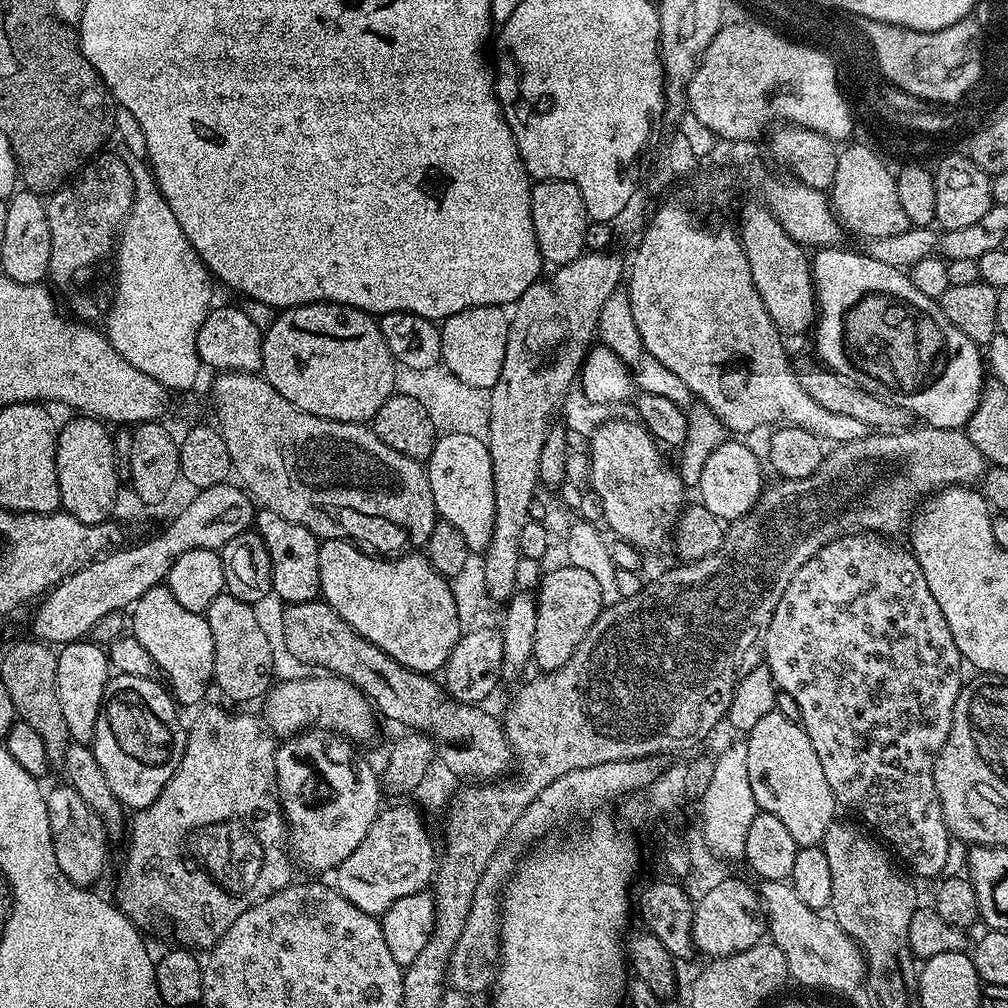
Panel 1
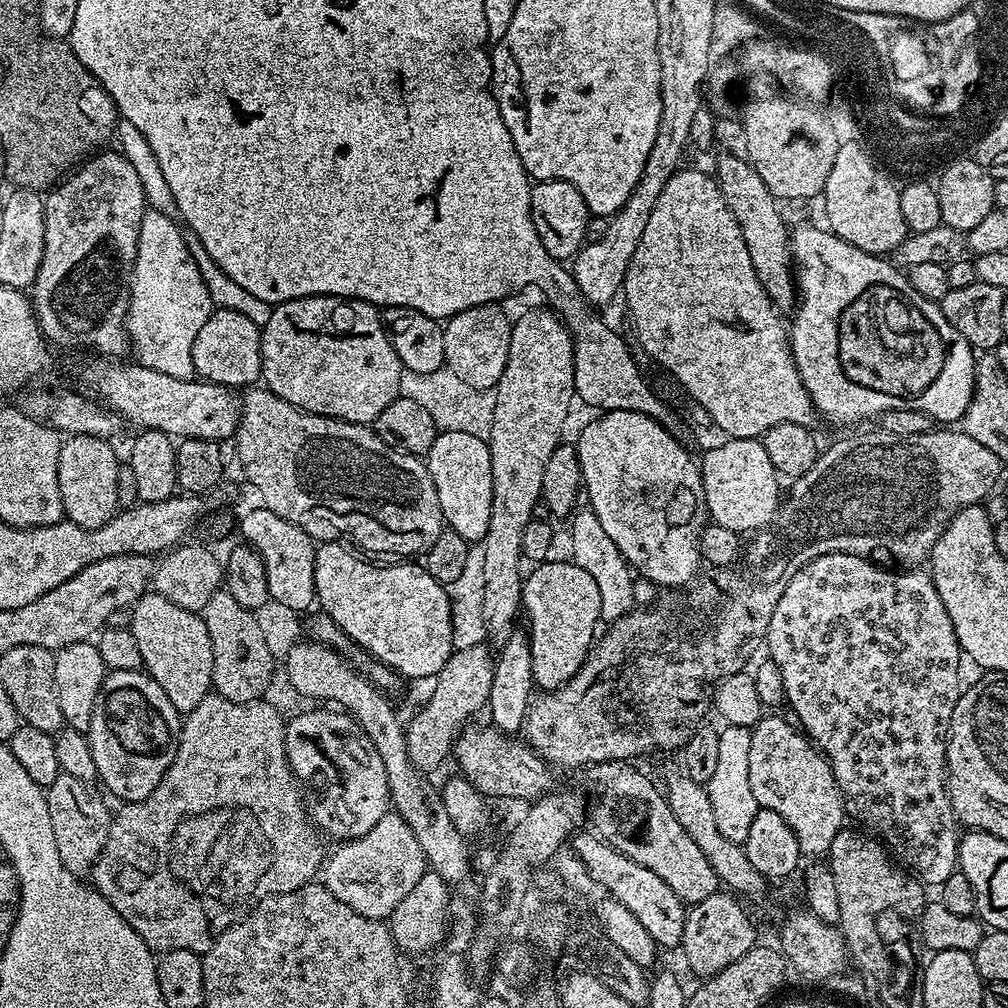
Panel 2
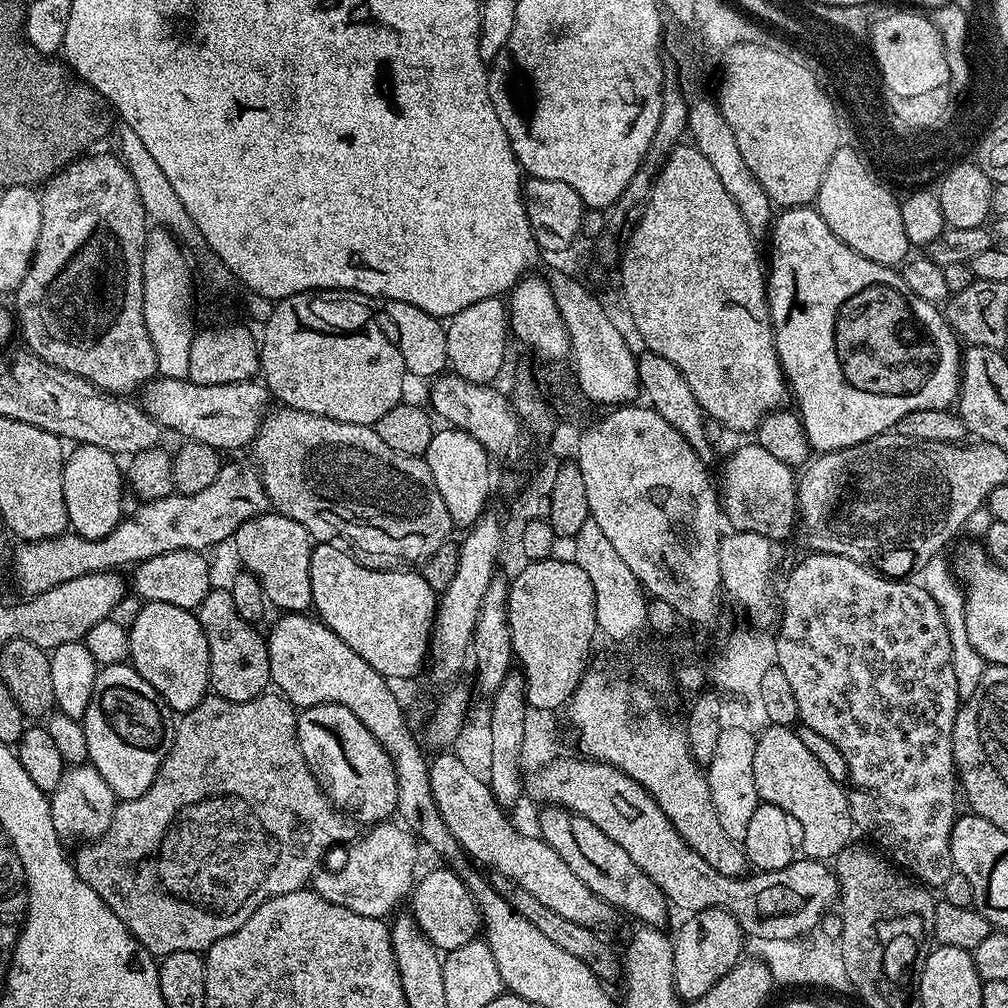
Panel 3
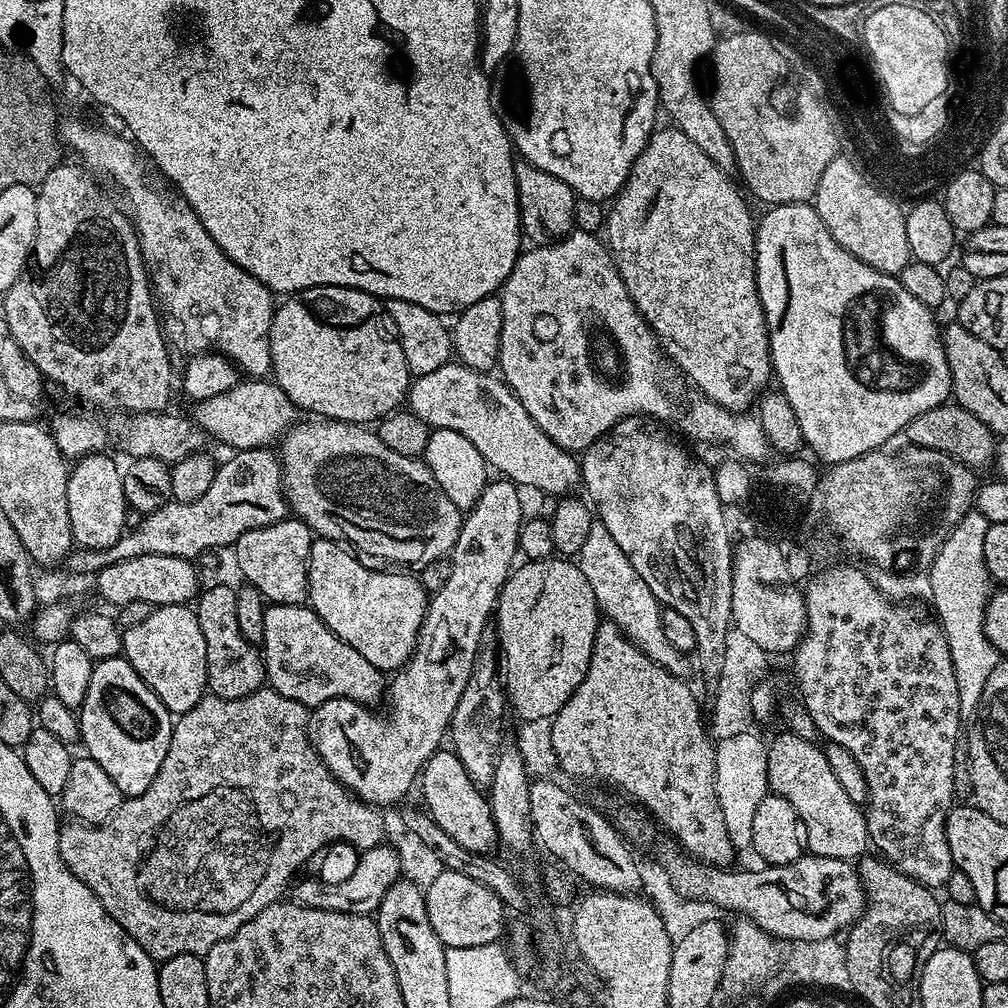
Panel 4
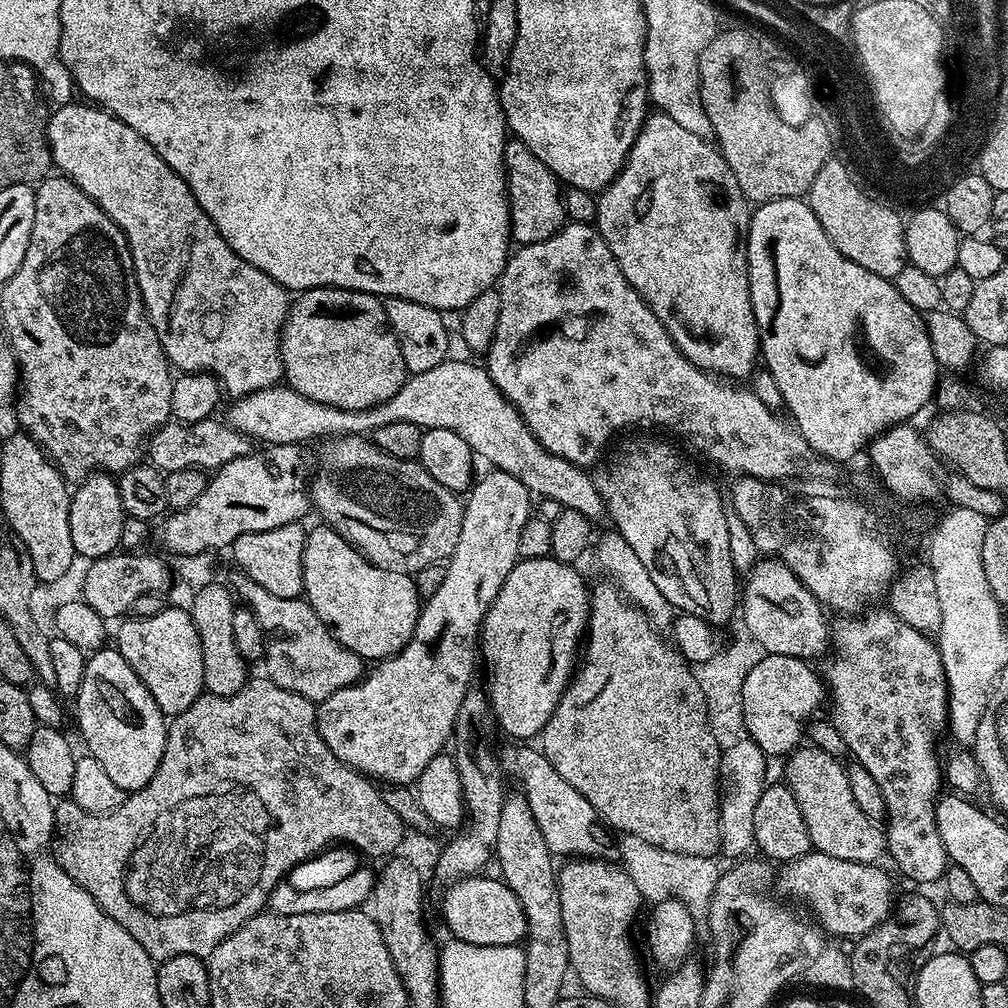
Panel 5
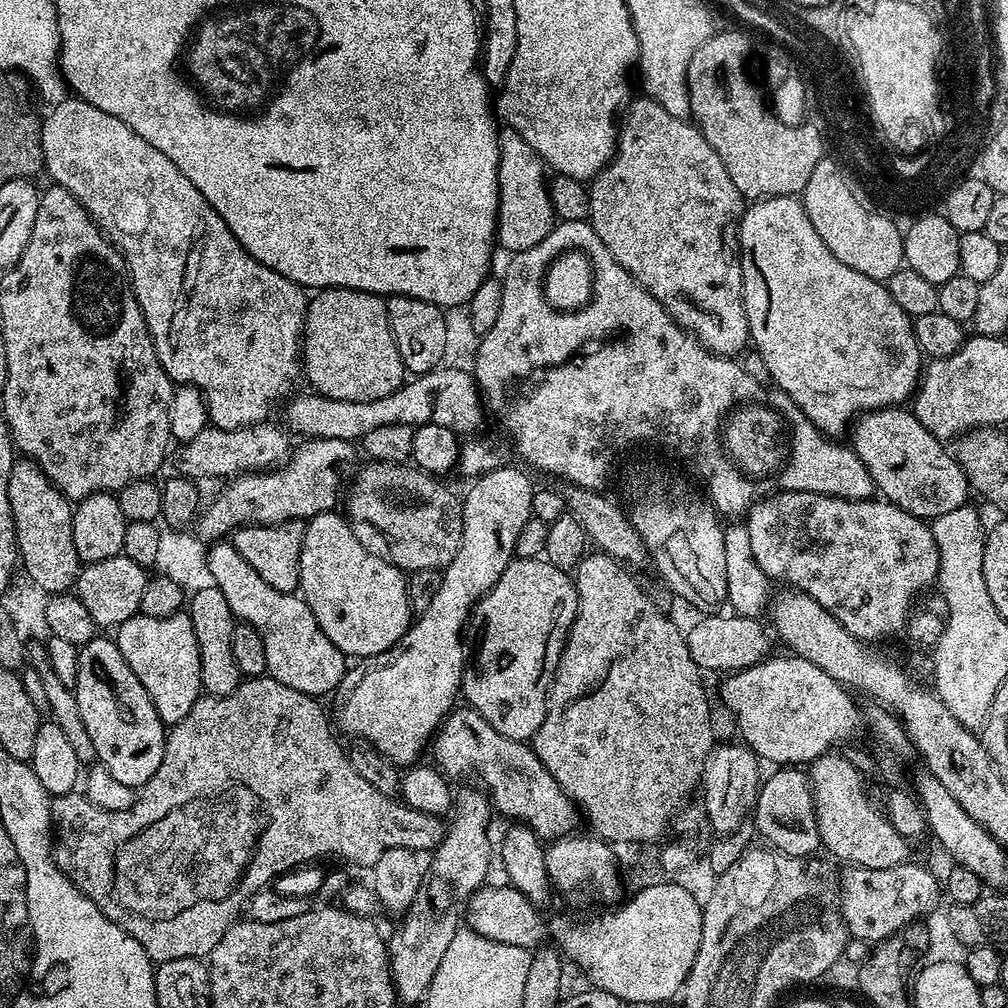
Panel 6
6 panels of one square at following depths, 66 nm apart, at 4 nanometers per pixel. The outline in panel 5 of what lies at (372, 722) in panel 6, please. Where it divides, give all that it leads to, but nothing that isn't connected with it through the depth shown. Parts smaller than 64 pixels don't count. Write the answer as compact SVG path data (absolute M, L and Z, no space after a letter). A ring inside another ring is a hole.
M488 470L481 480L479 477L467 493L462 534L458 534L458 546L446 561L442 586L438 586L435 594L423 601L410 642L406 642L401 652L369 667L355 684L334 690L330 698L316 704L316 725L326 746L330 746L336 757L349 764L355 772L363 772L376 782L385 780L383 783L388 786L412 786L422 770L426 770L430 758L445 751L444 743L453 739L456 730L462 698L466 698L468 689L474 684L472 671L476 664L478 668L480 625L484 622L488 607L494 598L498 598L498 590L502 590L506 574L510 574L516 561L521 559L518 537L522 534L522 526L526 526L530 519L533 508L534 500L528 488L509 472Z

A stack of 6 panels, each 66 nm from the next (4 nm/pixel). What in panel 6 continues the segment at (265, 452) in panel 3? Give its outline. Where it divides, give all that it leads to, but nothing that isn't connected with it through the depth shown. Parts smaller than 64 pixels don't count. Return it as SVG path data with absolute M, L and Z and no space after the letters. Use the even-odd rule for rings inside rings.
M375 462L367 466L360 484L353 488L351 485L346 492L346 516L362 546L408 574L427 568L447 568L462 546L464 506L461 497L456 497L446 485L436 484L435 475L415 466Z

